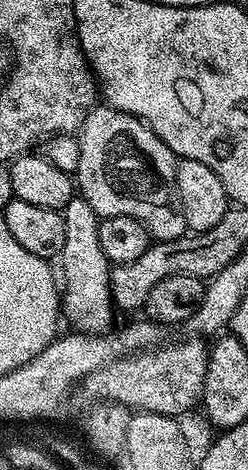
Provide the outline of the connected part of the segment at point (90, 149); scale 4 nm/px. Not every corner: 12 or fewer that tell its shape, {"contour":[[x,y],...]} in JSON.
{"contour":[[110,105],[79,126],[77,191],[152,240],[187,222],[177,157]]}

